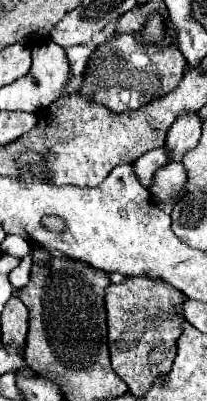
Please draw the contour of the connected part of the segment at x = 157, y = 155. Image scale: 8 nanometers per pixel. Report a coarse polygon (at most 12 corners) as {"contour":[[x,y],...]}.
{"contour":[[165,147],[135,161],[135,173],[149,187],[153,173],[169,163]]}

